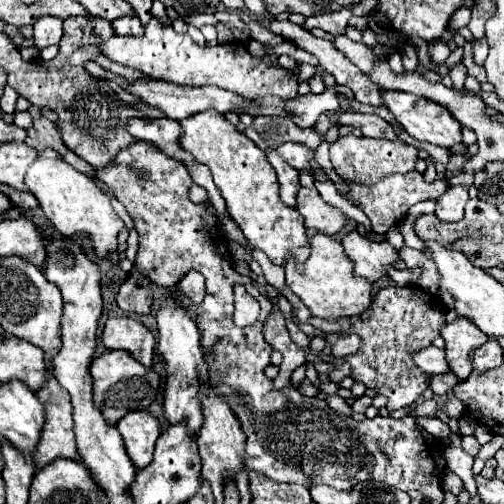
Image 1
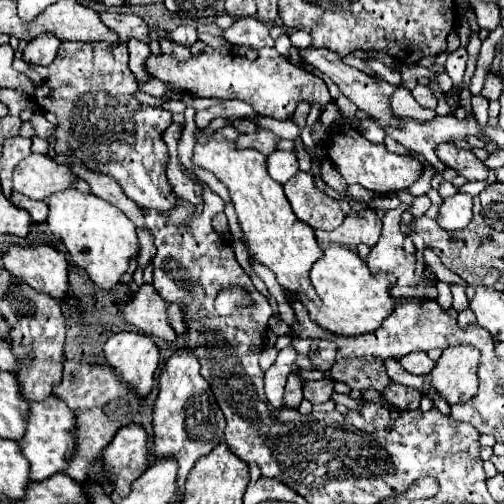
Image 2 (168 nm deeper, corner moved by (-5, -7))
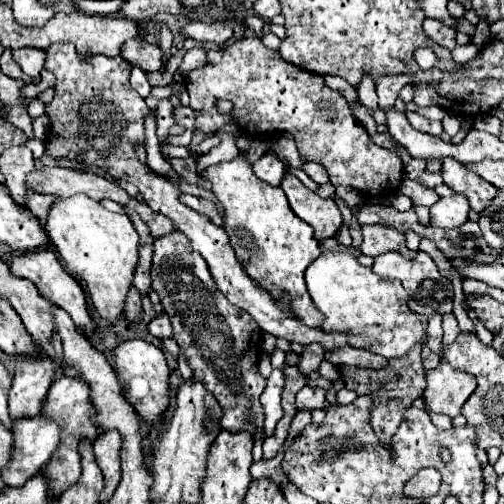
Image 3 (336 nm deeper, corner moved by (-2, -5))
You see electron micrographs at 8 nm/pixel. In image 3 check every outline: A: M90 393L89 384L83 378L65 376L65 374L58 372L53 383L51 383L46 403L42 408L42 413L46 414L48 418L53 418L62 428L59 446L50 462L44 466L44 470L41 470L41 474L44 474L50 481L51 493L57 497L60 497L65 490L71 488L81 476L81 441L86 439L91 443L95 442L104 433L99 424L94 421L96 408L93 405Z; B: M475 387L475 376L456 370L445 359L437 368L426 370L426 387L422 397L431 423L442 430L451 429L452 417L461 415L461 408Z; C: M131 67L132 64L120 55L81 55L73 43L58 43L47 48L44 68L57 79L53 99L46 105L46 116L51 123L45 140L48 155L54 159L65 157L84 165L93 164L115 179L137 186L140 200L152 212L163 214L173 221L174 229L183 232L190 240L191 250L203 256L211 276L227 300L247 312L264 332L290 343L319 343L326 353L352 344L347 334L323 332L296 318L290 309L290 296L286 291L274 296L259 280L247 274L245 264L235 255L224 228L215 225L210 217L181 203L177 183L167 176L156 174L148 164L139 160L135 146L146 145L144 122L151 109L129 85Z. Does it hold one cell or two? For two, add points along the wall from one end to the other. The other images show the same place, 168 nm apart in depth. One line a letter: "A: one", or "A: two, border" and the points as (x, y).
A: one
B: two, border (427, 405), (432, 411), (451, 417)
C: one

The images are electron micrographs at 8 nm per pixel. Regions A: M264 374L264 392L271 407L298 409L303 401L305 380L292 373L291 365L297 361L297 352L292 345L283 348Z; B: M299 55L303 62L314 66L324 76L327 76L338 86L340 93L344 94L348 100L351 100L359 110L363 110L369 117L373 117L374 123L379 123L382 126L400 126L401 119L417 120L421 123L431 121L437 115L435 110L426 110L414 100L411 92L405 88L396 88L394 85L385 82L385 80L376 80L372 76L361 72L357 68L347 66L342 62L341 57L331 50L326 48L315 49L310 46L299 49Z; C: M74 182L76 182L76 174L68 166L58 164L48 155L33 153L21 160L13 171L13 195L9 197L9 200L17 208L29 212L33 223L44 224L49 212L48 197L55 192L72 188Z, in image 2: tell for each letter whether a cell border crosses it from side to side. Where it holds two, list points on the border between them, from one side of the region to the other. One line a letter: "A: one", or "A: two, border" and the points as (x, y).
A: two, border (291, 373), (287, 376), (284, 385), (283, 404)
B: two, border (397, 89), (390, 95), (390, 109), (400, 119)
C: two, border (13, 192), (19, 192), (30, 198), (44, 199), (46, 201)

